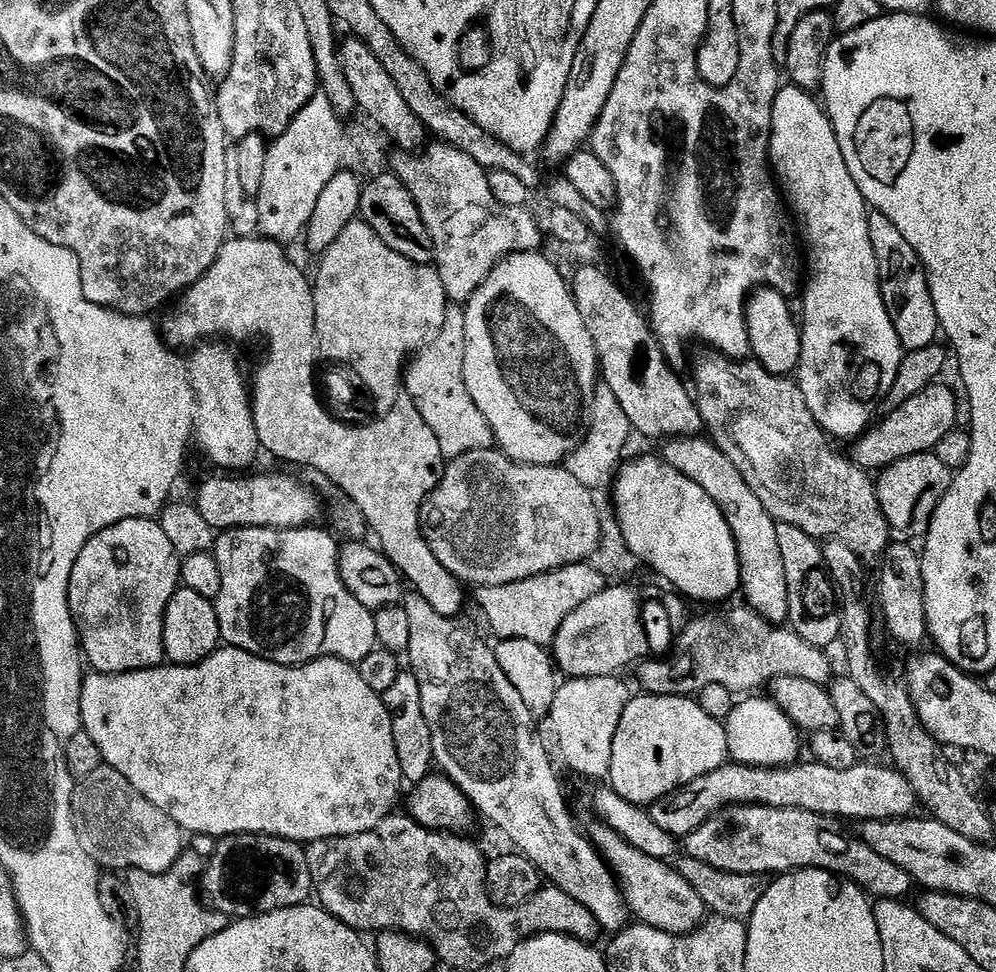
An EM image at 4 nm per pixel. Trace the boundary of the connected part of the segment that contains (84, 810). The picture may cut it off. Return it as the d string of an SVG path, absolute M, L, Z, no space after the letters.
M101 766L94 774L86 774L72 789L72 817L78 830L78 838L82 842L82 850L90 854L90 858L104 870L146 870L150 874L162 874L178 862L178 858L186 851L186 833L175 824L169 816L162 814L150 798L142 798L118 770Z

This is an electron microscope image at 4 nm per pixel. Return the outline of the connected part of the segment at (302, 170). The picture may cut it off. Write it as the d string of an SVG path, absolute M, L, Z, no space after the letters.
M317 94L290 122L286 131L269 143L266 174L262 174L262 190L254 197L258 208L259 231L267 239L288 246L291 245L291 240L296 240L299 236L301 239L307 233L310 214L314 214L314 205L317 204L322 190L326 190L330 178L334 178L334 174L342 168L346 133L344 134L344 128L340 124L343 124L342 118L336 113L334 106L330 106L330 102L322 94Z

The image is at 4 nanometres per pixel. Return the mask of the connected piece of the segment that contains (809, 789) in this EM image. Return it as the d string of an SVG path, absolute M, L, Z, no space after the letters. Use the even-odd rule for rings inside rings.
M726 762L718 770L690 782L684 788L662 797L661 800L655 800L650 805L650 815L654 818L654 822L658 822L658 826L662 826L662 830L666 830L671 836L687 838L694 830L698 830L698 826L705 824L715 812L721 812L730 804L765 804L771 808L797 808L817 812L829 818L835 816L841 816L844 820L856 818L858 822L908 818L915 813L912 811L918 808L916 791L895 767L883 768L882 765L876 764L880 762L859 762L852 769L834 770L817 762L804 763L788 764L784 768L759 768L743 762ZM743 776L753 776L756 784L747 784Z

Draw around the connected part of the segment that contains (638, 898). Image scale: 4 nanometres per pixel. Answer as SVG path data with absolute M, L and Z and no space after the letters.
M596 822L590 831L590 839L620 884L620 893L628 904L629 913L639 923L675 936L687 936L704 923L706 909L702 898L698 898L698 890L694 890L671 863L650 858L650 854L638 850L615 828L603 822Z

